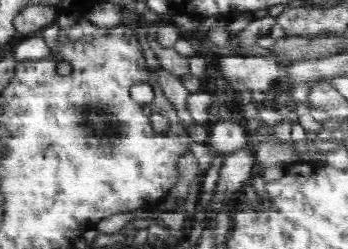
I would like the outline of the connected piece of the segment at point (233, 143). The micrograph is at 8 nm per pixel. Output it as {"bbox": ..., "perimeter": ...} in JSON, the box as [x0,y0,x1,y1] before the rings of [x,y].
{"bbox":[207,118,249,157],"perimeter":[[[234,118],[229,121],[217,121],[209,132],[207,143],[213,154],[227,157],[235,150],[245,148],[249,143],[248,138],[244,120]]]}

